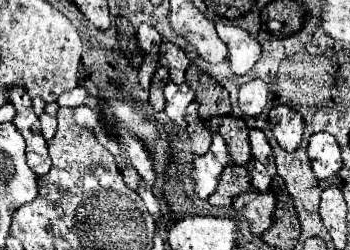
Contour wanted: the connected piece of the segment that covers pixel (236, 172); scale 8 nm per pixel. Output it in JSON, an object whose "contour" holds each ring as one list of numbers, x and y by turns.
{"contour":[[229,163,219,179,219,187,217,191,209,197,211,205,217,207,231,207,231,201,235,195,245,193,251,189,251,181,249,181,249,167,247,165,235,165]]}

